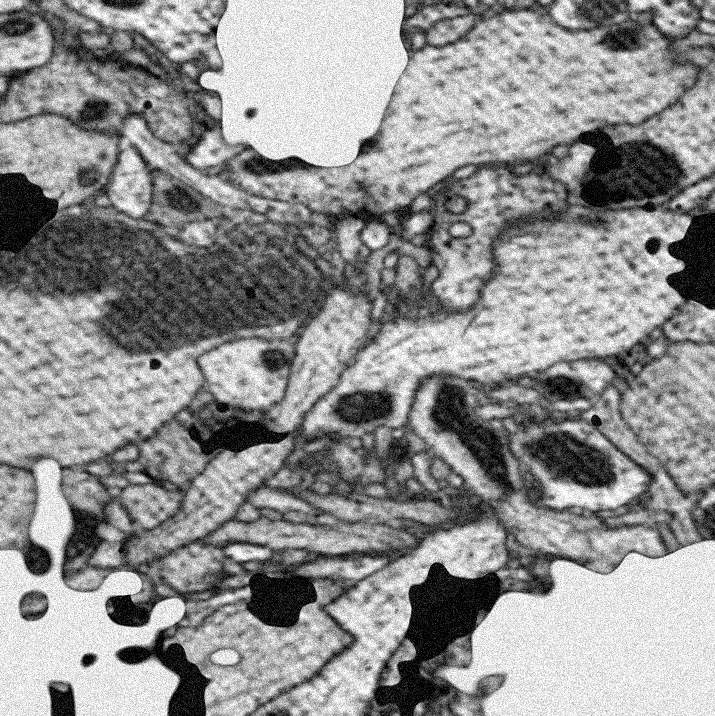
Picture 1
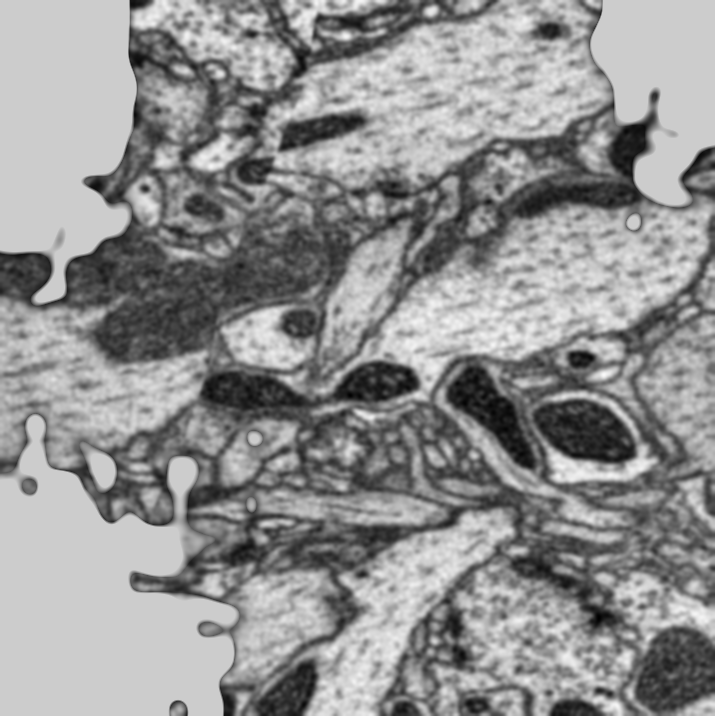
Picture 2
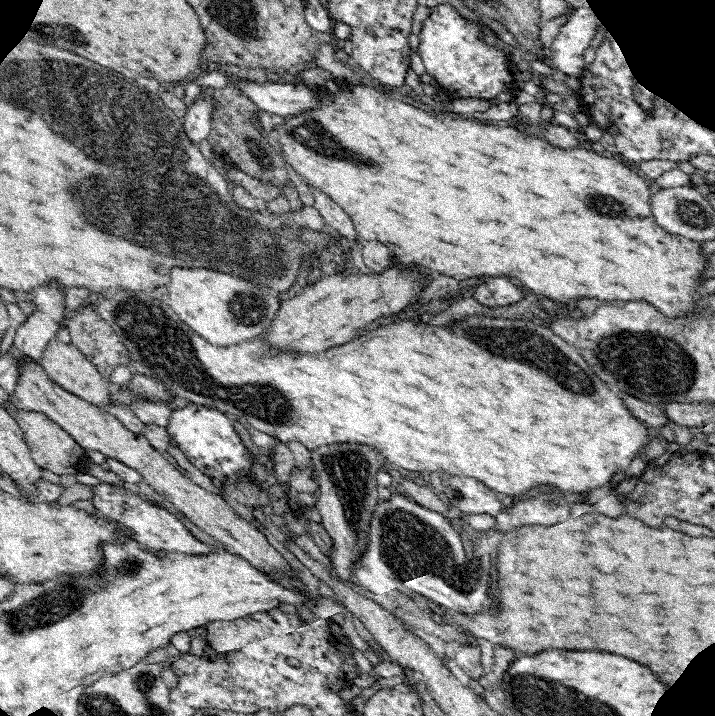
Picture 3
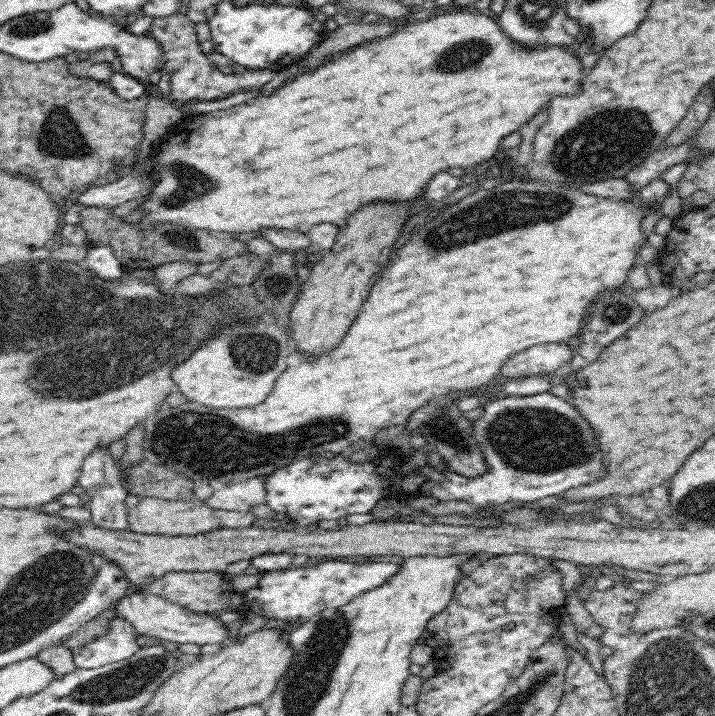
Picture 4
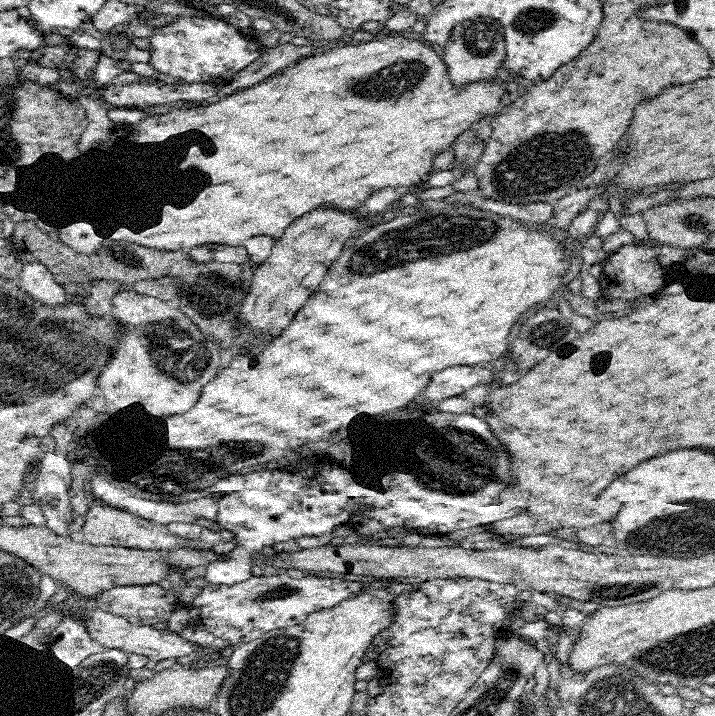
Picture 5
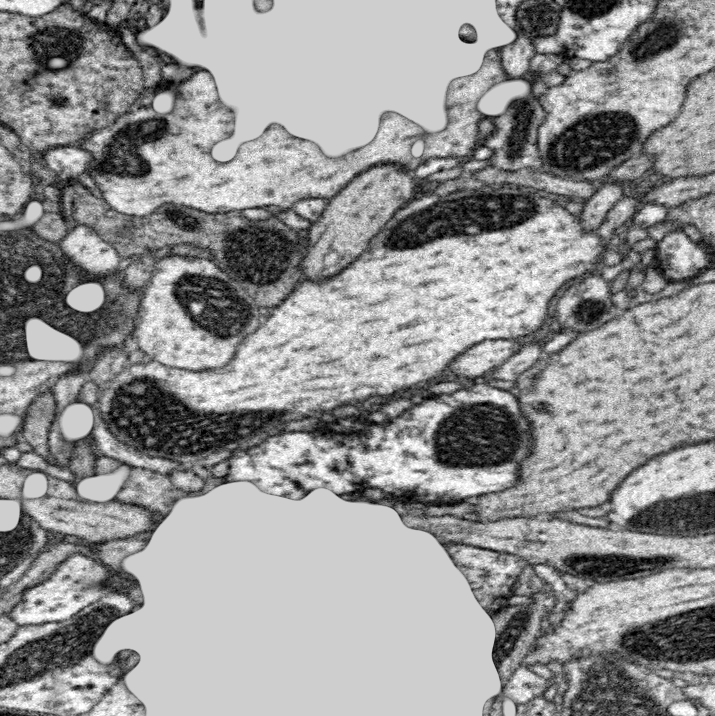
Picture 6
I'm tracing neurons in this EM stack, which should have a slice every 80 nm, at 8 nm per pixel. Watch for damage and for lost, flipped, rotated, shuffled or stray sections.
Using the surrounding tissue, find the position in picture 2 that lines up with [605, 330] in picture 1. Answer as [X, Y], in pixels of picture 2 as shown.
[630, 305]

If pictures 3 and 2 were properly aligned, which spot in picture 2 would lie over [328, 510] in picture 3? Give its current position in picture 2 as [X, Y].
[478, 442]

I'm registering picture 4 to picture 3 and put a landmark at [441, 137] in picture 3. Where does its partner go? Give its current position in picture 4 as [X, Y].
[298, 104]

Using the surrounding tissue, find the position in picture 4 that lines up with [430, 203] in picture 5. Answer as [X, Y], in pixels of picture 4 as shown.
[494, 183]

